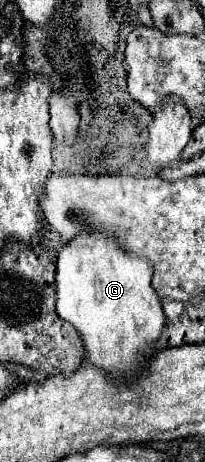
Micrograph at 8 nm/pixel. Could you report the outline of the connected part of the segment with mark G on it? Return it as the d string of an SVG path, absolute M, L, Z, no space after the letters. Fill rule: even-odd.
M99 231L77 235L57 255L57 315L79 331L87 359L117 379L129 377L145 363L165 325L151 277L153 267L145 257L129 255L117 239Z

